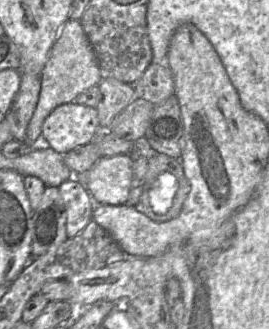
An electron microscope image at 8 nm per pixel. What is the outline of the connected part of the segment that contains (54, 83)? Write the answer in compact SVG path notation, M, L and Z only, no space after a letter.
M68 19L60 29L41 72L41 89L38 103L26 130L28 149L34 148L41 143L43 122L55 108L73 102L81 93L91 87L98 87L101 79L95 51L81 23L77 20Z

